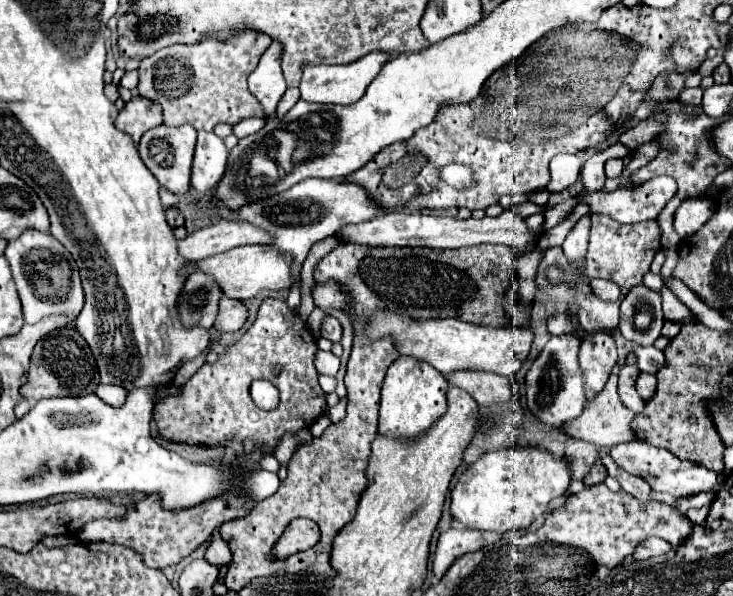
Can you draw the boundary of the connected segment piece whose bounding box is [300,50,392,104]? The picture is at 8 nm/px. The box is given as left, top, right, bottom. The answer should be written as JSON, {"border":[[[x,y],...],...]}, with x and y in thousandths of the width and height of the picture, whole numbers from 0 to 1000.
{"border":[[[505,87],[494,94],[491,101],[472,107],[472,111],[426,111],[415,117],[412,138],[409,138],[409,154],[412,168],[417,171],[439,171],[439,174],[483,174],[494,158],[499,154],[502,141],[508,131],[521,117],[521,111],[535,97],[532,87]]]}

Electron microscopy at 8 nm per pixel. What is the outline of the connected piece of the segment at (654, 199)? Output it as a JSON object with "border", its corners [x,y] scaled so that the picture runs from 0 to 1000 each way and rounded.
{"border":[[[898,295],[898,299],[889,299],[884,305],[876,305],[876,312],[843,315],[838,322],[816,319],[816,322],[791,326],[789,339],[802,342],[805,356],[827,359],[827,362],[832,362],[832,366],[838,366],[840,372],[849,372],[849,376],[865,376],[865,372],[879,372],[879,369],[887,369],[887,366],[898,366],[898,359],[903,356],[903,349],[909,346],[909,339],[922,322],[925,322],[925,309],[920,305],[920,299],[914,299],[914,295]]]}

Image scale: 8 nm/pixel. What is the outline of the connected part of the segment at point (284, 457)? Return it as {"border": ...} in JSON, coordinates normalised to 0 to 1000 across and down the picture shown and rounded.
{"border":[[[415,718],[412,725],[407,721],[407,725],[396,725],[396,728],[390,728],[382,742],[379,742],[379,748],[374,752],[374,765],[382,772],[382,779],[393,779],[396,775],[396,768],[398,768],[398,762],[404,758],[404,752],[409,748],[409,745],[423,745],[428,737],[426,725],[423,725],[423,718]]]}

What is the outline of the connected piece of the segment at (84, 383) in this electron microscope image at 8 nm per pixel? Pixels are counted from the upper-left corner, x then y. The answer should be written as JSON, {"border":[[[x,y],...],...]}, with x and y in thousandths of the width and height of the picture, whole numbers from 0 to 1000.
{"border":[[[85,550],[82,557],[68,557],[52,570],[44,594],[44,607],[41,607],[38,641],[27,651],[27,661],[44,671],[115,664],[115,661],[131,658],[134,644],[136,644],[134,614],[117,570],[106,560],[106,554]]]}

